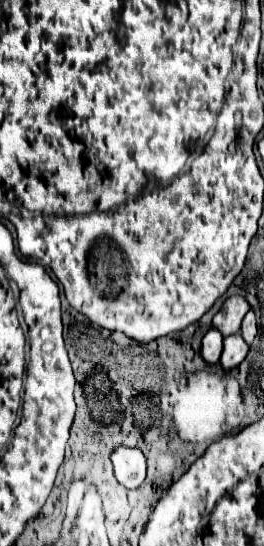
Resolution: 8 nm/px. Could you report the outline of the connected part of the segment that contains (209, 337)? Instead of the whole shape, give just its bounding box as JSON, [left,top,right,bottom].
[201,328,223,364]

